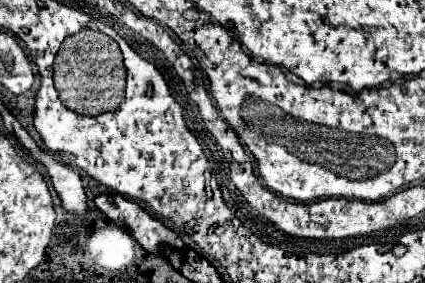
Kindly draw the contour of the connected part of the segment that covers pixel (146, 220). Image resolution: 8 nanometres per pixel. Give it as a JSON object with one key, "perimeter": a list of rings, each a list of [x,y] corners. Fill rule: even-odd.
{"perimeter":[[[99,194],[95,206],[115,224],[123,226],[147,252],[159,254],[161,244],[183,248],[183,240],[161,220],[145,212],[137,202],[119,194]]]}

